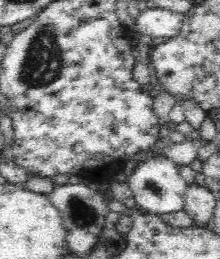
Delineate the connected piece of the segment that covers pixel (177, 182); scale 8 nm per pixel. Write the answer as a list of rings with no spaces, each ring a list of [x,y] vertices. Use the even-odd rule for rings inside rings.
[[[163,152],[161,154],[158,157],[140,162],[131,175],[128,176],[128,186],[132,190],[139,208],[146,210],[149,214],[156,215],[183,210],[185,192],[188,188],[188,183],[180,176],[178,165],[166,158]]]

